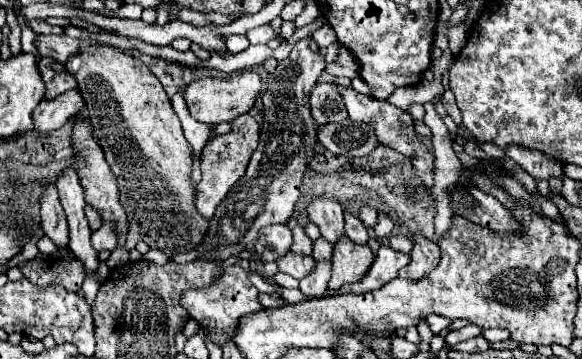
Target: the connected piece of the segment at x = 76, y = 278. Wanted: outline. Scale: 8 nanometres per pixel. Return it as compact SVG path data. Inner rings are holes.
M57 248L49 256L39 252L33 260L17 268L33 284L61 284L69 292L79 292L85 280L85 268L81 268L81 260L77 260L69 248Z

